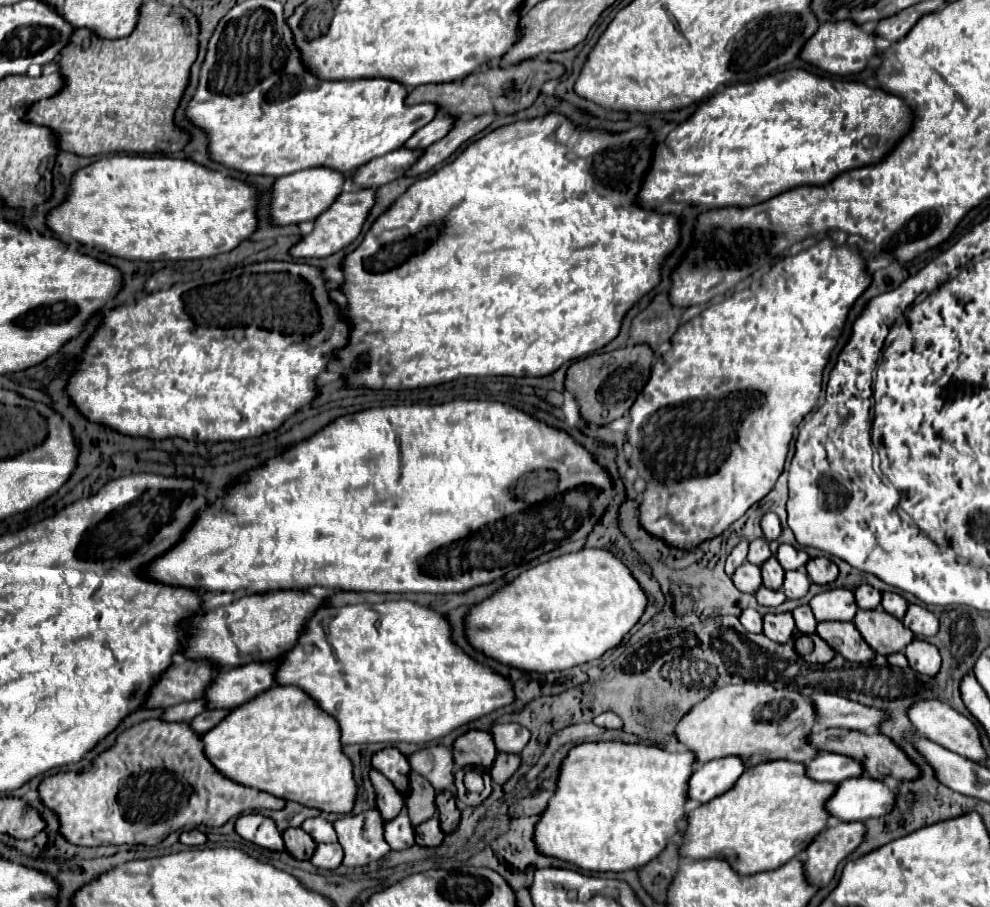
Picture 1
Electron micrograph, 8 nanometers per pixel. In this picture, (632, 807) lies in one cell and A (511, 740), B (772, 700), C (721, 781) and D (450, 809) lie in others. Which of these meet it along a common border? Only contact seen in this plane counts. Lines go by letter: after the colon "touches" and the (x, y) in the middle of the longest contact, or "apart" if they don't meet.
A: apart
B: touches (694, 755)
C: touches (688, 781)
D: apart

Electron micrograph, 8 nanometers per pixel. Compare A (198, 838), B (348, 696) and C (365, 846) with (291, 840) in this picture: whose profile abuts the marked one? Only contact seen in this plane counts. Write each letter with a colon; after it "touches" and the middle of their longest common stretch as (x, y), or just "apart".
A: apart
B: apart
C: apart

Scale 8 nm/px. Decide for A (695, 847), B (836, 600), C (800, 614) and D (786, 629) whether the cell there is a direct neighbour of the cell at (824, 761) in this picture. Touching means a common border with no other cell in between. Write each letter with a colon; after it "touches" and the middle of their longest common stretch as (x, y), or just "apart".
A: touches (819, 780)
B: apart
C: apart
D: apart

